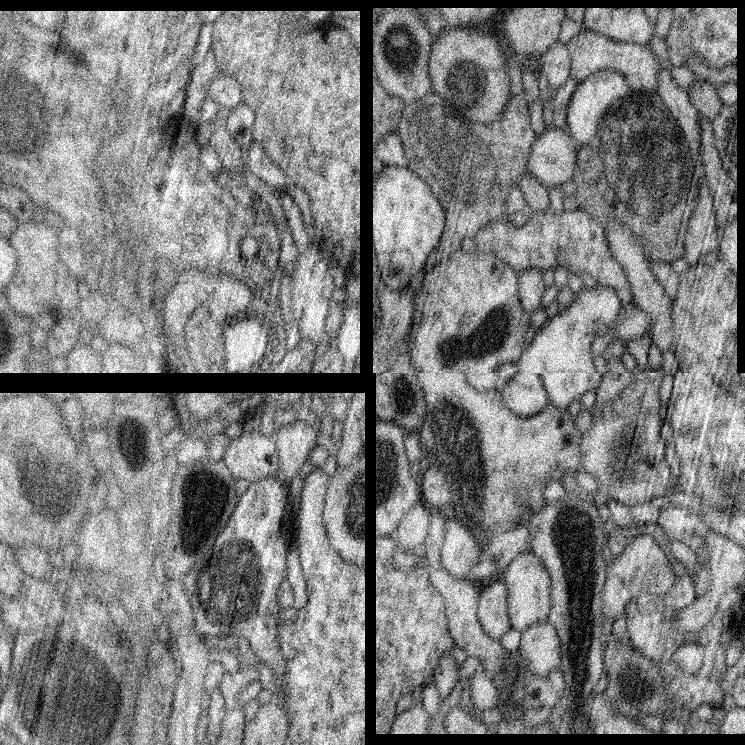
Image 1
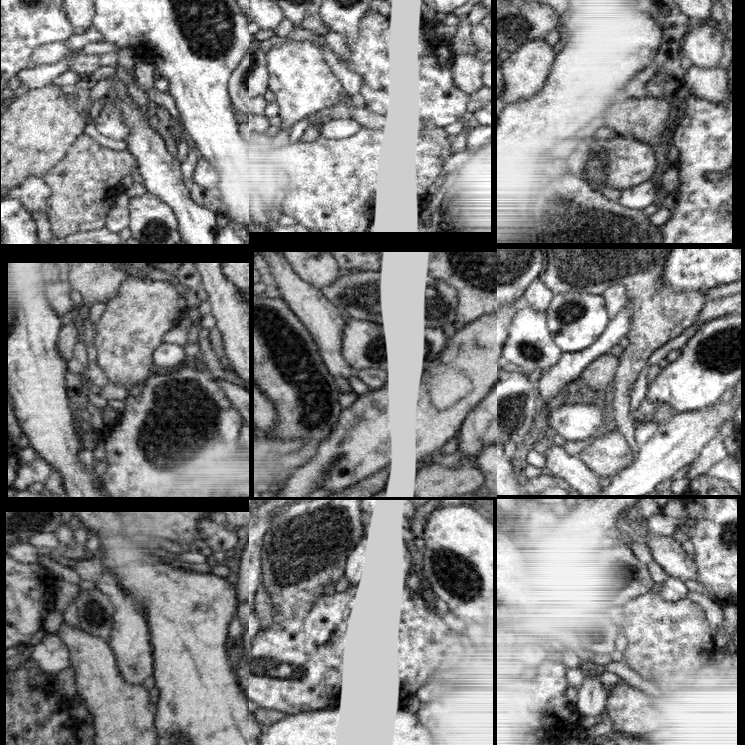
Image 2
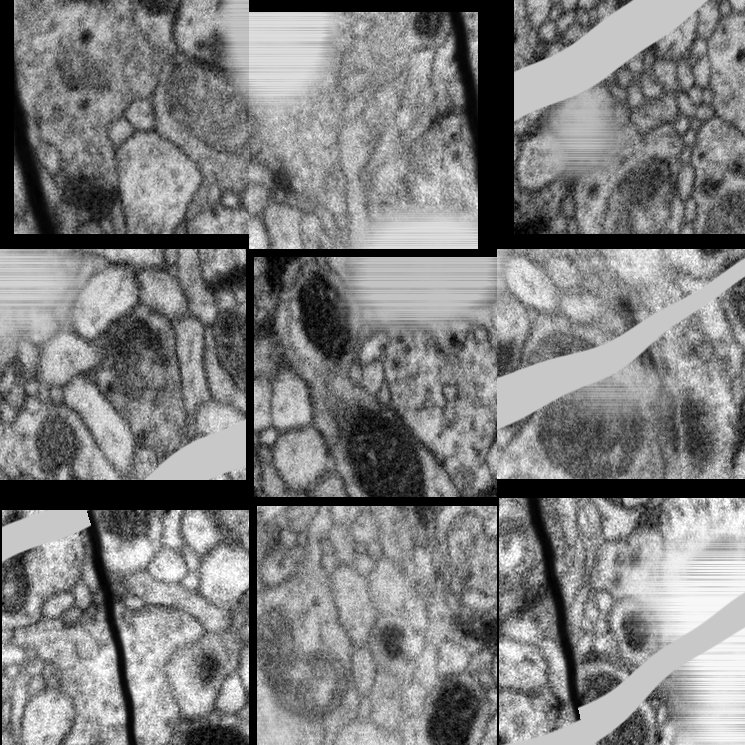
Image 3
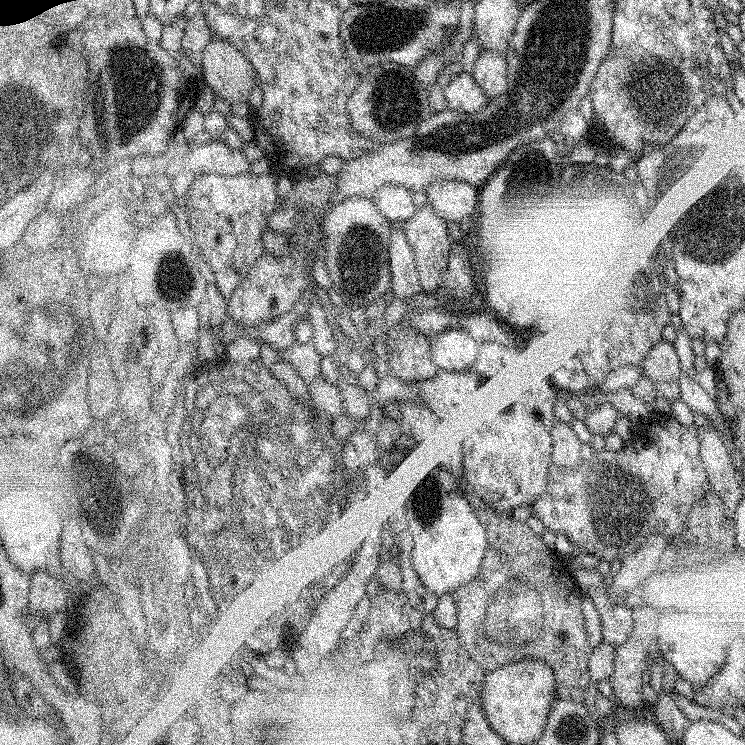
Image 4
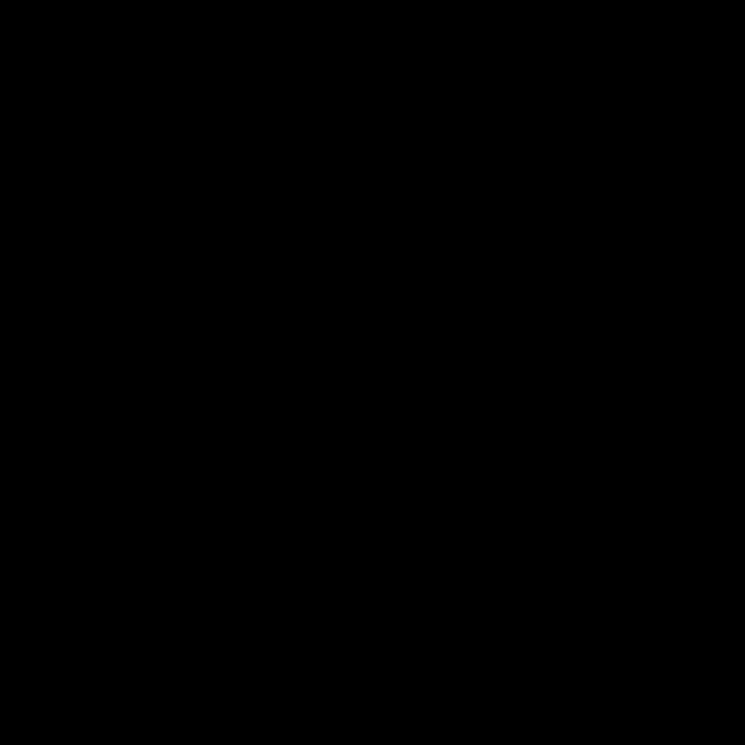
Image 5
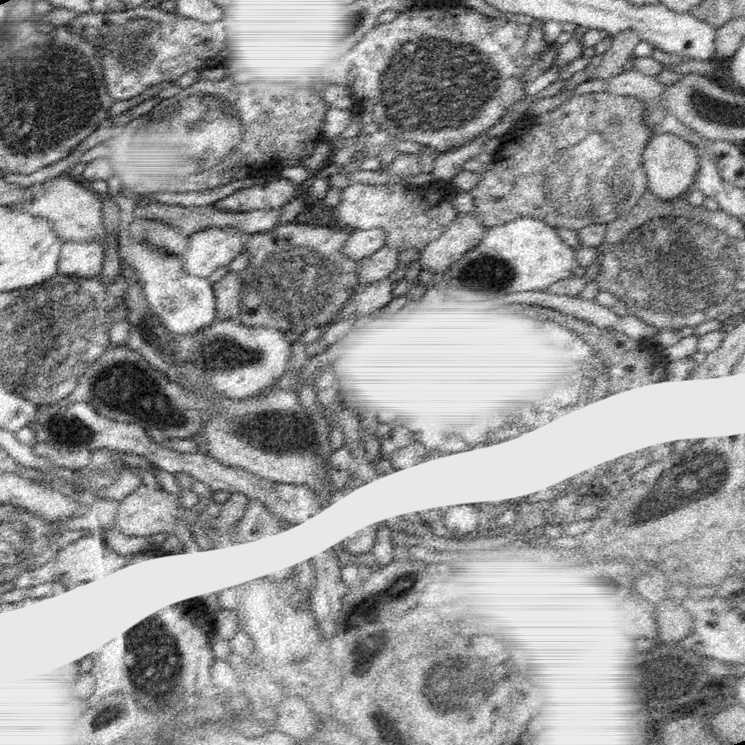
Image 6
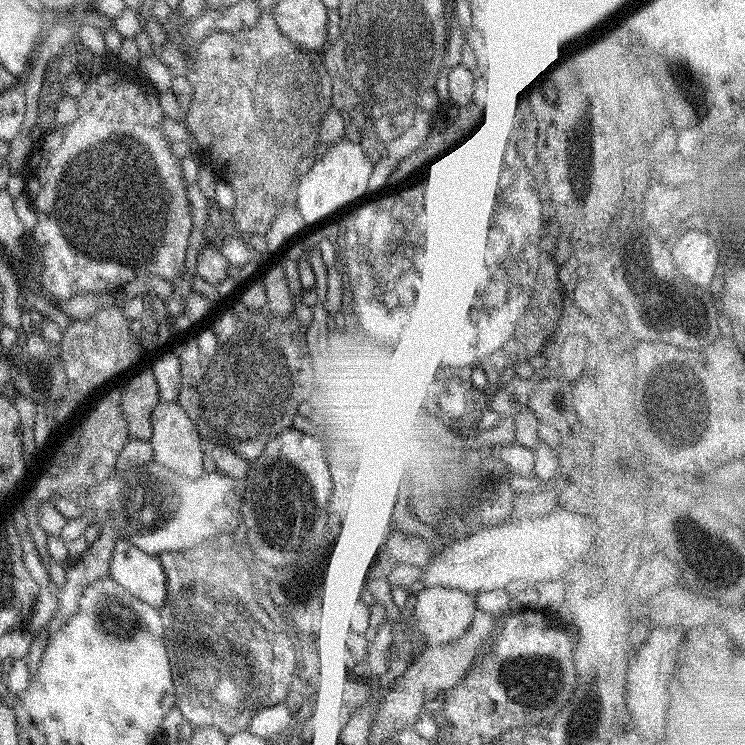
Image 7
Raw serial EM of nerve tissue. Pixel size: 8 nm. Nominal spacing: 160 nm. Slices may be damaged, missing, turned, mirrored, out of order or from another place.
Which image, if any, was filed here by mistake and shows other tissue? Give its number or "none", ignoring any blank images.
2

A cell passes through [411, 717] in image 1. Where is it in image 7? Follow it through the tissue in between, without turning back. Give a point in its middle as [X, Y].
[277, 719]

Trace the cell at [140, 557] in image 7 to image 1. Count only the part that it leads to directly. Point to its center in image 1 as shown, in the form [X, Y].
[494, 615]

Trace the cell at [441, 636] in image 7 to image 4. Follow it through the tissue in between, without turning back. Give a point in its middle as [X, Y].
[229, 73]

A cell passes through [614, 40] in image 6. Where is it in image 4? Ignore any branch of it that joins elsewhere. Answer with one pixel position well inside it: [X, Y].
[631, 659]

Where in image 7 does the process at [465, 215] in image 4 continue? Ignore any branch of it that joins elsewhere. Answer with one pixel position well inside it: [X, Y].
[175, 446]

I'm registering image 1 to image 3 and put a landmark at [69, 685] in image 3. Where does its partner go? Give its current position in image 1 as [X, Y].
[291, 684]

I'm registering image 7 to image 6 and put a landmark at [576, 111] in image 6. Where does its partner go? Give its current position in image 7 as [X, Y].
[208, 92]

